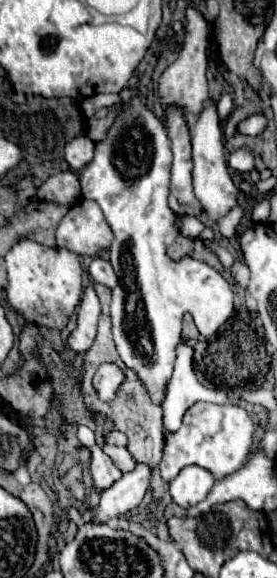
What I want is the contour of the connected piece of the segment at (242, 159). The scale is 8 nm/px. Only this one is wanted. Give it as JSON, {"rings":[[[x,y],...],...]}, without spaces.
{"rings":[[[236,149],[236,151],[230,155],[228,165],[230,165],[234,171],[238,171],[238,173],[248,173],[248,171],[254,169],[254,155],[252,155],[252,151],[248,151],[248,149]]]}

